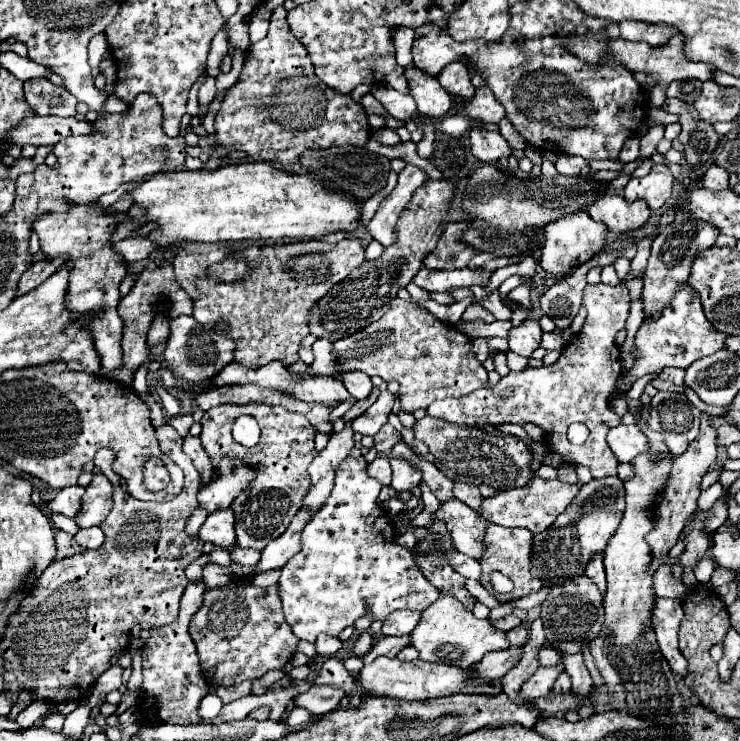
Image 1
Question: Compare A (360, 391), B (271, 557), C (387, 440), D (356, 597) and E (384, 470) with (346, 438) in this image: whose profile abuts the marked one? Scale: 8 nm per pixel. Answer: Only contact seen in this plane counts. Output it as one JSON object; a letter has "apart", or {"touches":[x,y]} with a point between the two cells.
{"A":"apart","B":{"touches":[308,510]},"C":"apart","D":{"touches":[332,485]},"E":"apart"}

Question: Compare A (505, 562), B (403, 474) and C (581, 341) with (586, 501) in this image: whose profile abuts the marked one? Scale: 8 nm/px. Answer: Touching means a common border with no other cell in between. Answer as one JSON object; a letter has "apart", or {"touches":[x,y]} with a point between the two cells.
{"A":{"touches":[530,562]},"B":"apart","C":{"touches":[604,477]}}

